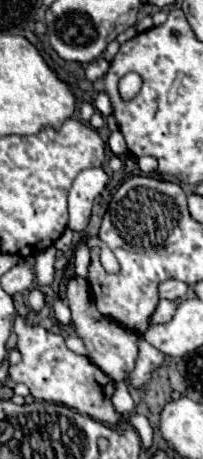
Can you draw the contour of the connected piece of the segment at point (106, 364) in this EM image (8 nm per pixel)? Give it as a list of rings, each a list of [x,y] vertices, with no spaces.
[[[73,276],[67,282],[67,304],[71,308],[75,332],[85,342],[93,364],[97,364],[111,380],[115,380],[115,382],[125,380],[125,376],[135,368],[135,360],[137,360],[137,340],[139,340],[139,336],[135,332],[127,330],[125,326],[117,324],[115,320],[99,314],[99,310],[95,308],[93,300],[91,300],[89,284],[81,276]]]

